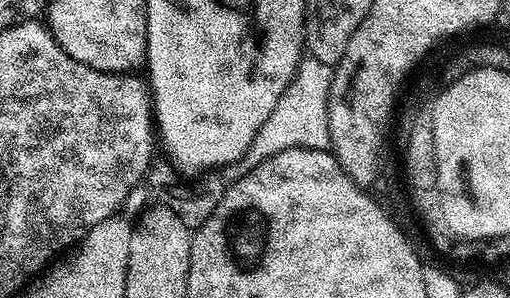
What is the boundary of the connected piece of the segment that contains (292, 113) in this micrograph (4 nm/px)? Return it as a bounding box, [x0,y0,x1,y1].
[236,55,334,177]

